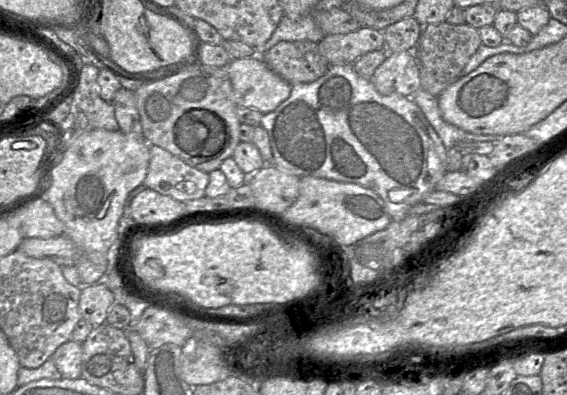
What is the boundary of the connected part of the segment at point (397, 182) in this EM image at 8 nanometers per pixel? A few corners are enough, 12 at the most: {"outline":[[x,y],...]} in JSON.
{"outline":[[353,64],[260,125],[287,173],[359,184],[392,221],[447,149],[420,107]]}

